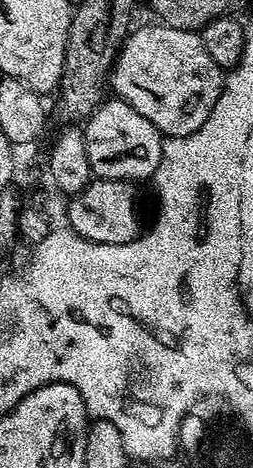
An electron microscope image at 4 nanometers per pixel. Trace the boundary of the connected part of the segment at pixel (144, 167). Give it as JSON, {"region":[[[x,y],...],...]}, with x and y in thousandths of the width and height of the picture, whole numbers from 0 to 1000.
{"region":[[[435,207],[391,220],[336,256],[332,286],[356,361],[383,380],[526,385],[530,374],[589,376],[640,342],[640,282],[486,212]]]}

